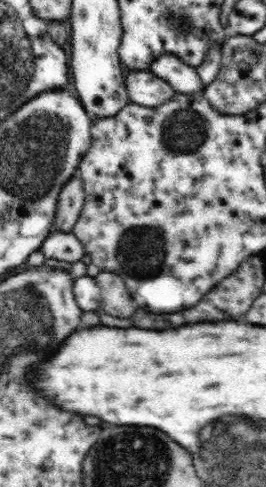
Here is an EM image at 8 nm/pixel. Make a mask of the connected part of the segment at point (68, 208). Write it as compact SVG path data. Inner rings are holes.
M78 175L73 176L64 184L58 195L53 223L54 229L64 233L72 232L72 227L76 225L84 203L85 191L82 180Z

